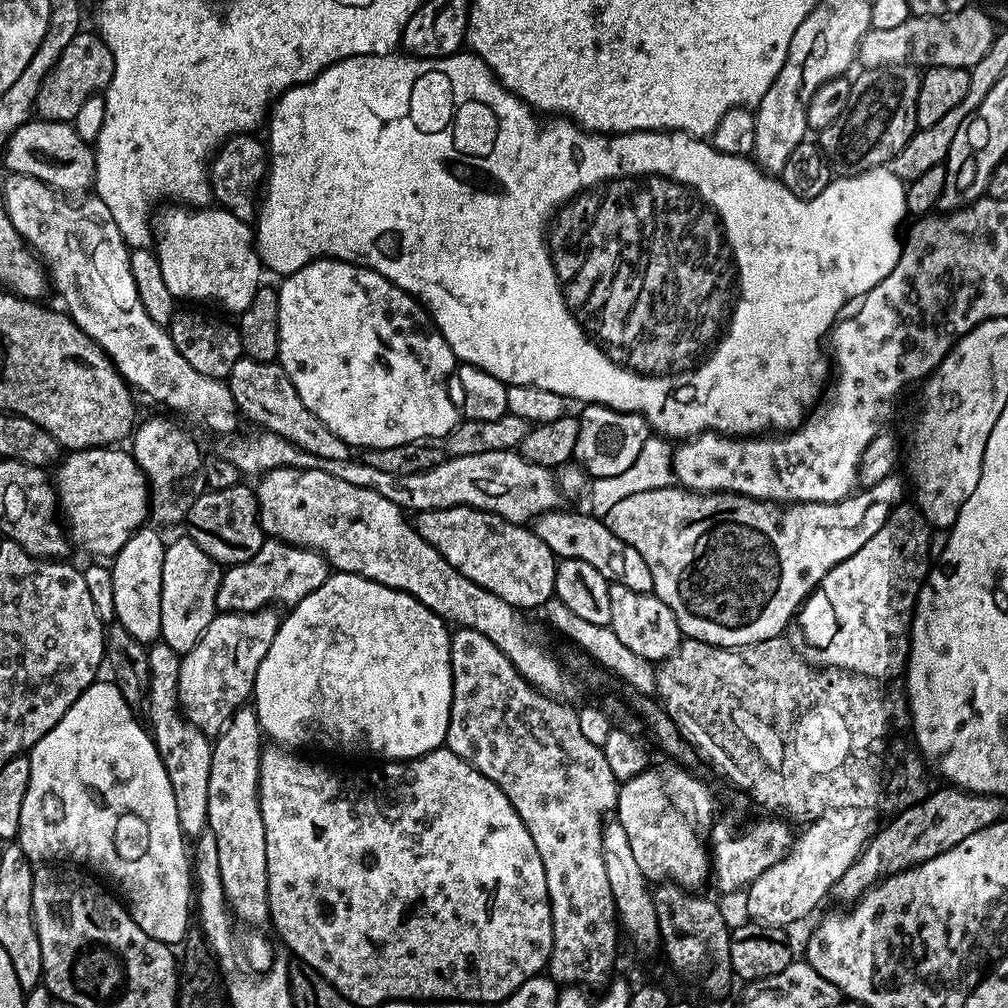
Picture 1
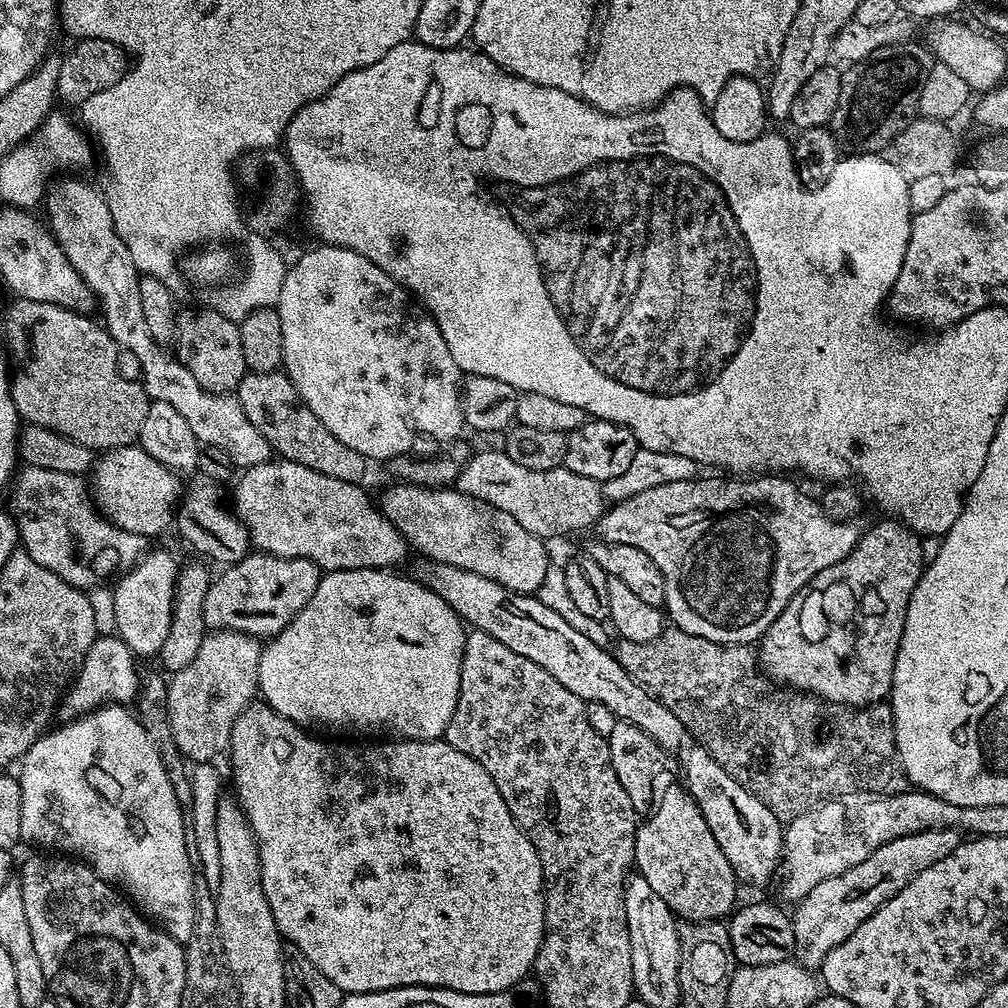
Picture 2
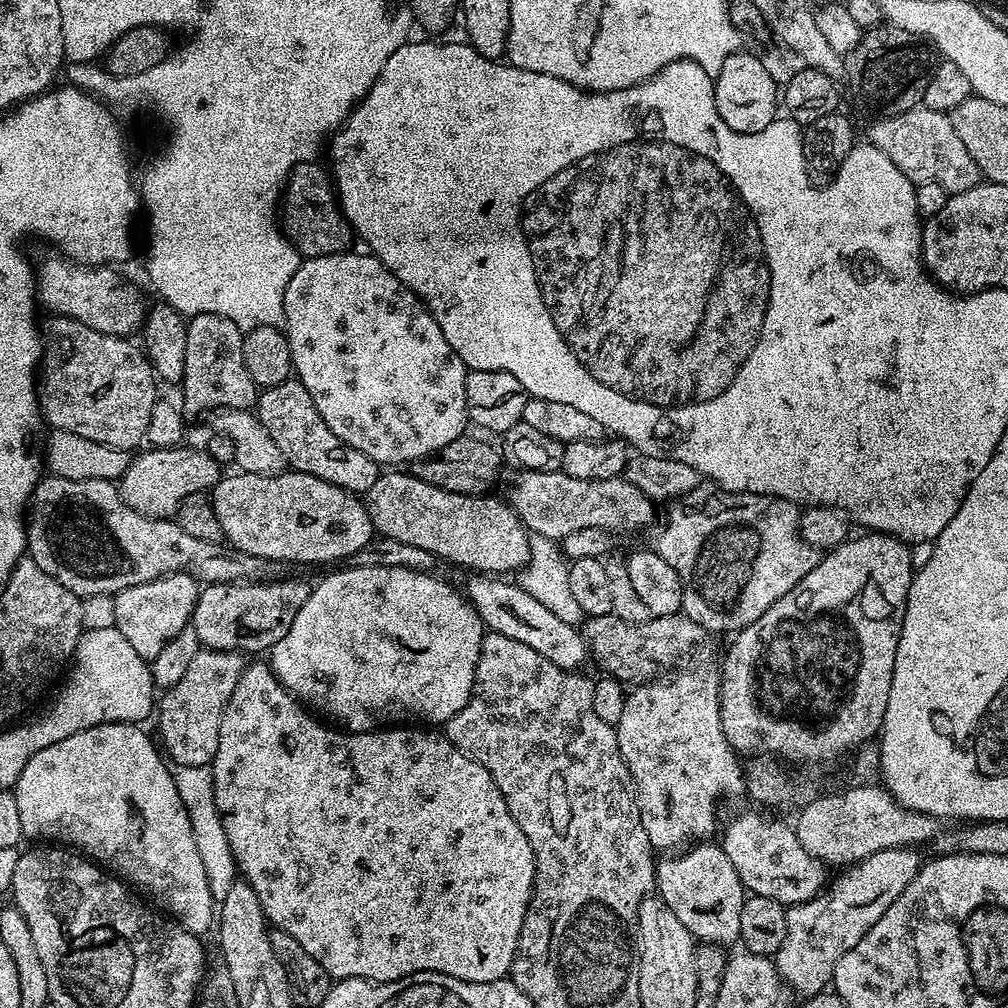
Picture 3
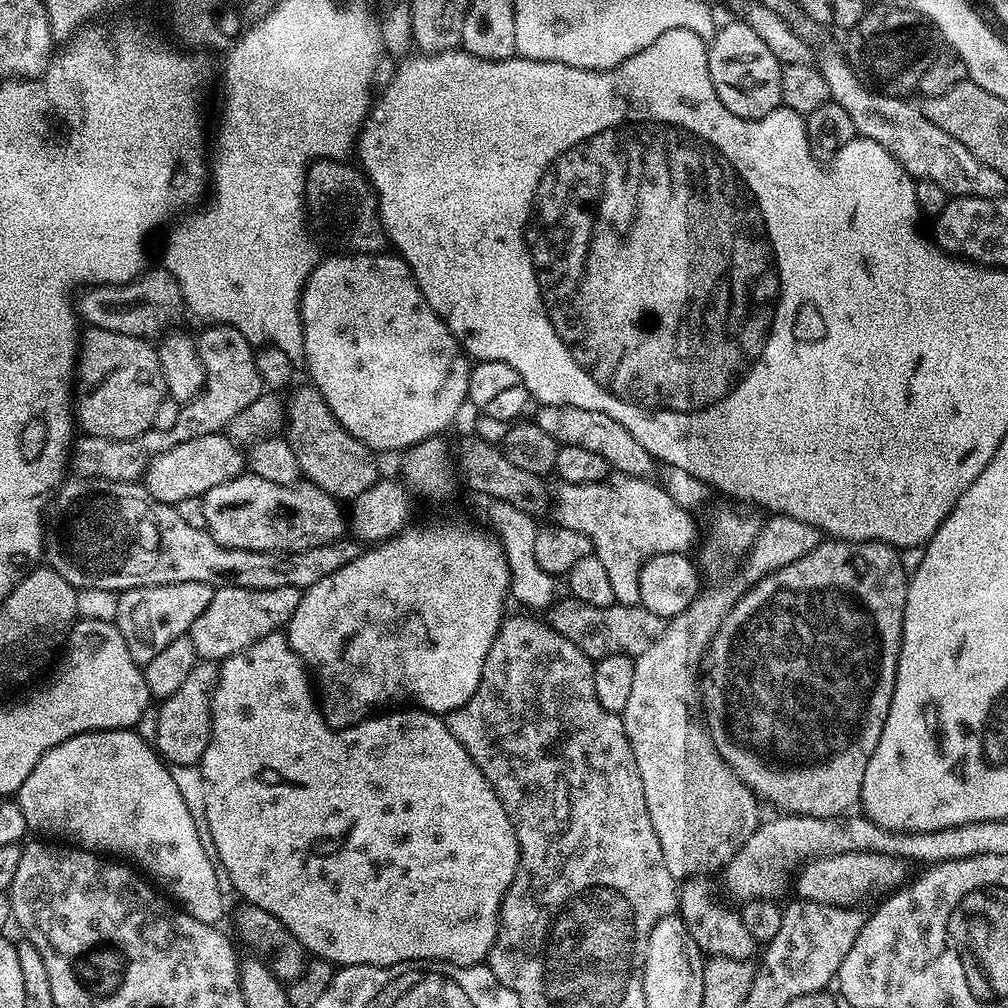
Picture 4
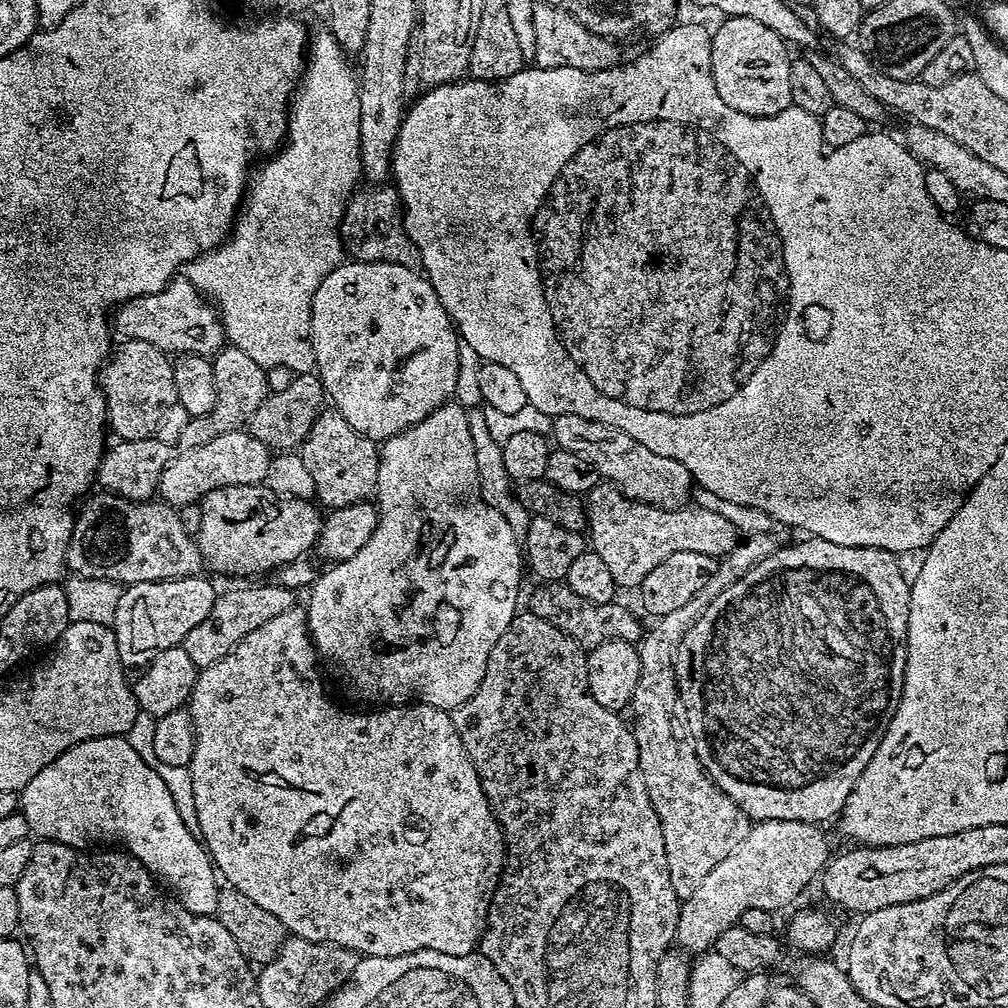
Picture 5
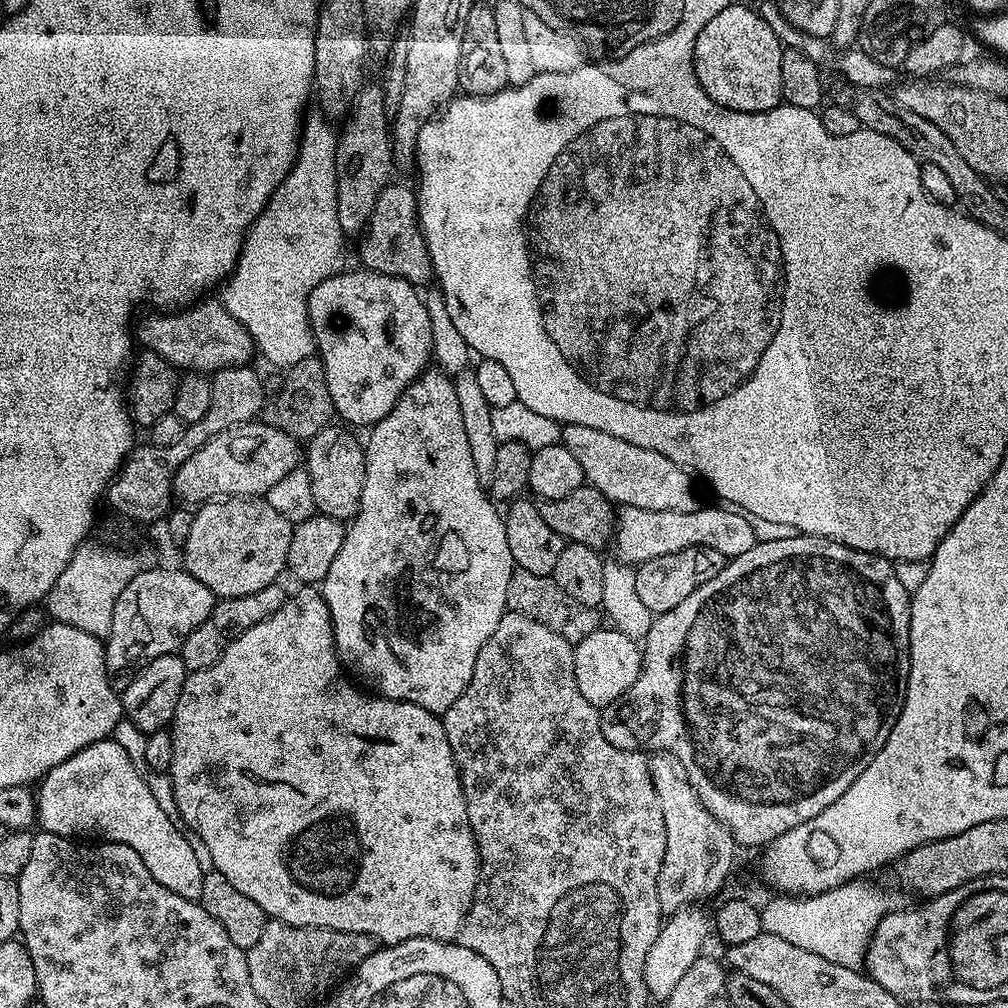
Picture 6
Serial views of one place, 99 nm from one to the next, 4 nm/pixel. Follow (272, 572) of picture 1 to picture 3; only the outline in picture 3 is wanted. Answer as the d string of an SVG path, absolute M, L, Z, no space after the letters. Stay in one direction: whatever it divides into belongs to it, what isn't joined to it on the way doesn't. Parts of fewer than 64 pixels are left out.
M266 580L235 584L204 584L192 611L190 627L205 648L219 652L260 652L270 650L290 630L302 602L306 602L310 584L304 580Z

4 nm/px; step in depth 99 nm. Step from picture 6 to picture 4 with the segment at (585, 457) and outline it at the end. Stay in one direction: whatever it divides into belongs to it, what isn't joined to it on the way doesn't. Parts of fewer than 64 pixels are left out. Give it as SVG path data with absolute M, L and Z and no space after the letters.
M542 404L535 409L534 423L542 426L546 434L556 440L557 445L582 446L582 450L594 450L594 454L602 454L609 469L621 472L627 476L647 477L648 467L654 464L651 456L638 442L634 442L632 435L614 418L607 417L598 410L582 410L582 406L554 406Z

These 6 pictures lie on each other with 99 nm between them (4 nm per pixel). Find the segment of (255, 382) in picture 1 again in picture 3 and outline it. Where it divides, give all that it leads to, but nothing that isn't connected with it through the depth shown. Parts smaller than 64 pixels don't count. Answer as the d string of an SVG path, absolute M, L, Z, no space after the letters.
M289 378L263 389L256 397L254 414L262 426L266 426L270 438L278 442L278 450L282 450L289 469L322 478L322 482L330 482L353 494L368 493L382 474L381 465L362 454L362 450L346 446L346 442L326 426L322 414L318 414L318 406L314 406L314 398L310 398L310 390L298 379Z

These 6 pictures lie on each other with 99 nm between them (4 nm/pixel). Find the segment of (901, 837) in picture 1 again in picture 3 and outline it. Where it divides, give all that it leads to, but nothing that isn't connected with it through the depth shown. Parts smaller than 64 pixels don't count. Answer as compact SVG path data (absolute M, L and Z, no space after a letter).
M915 847L878 850L878 854L870 854L865 860L860 860L841 871L844 873L836 881L833 879L826 890L820 892L813 900L787 909L786 938L782 938L782 946L774 957L776 973L787 987L789 984L794 991L801 992L801 997L807 998L825 991L831 985L838 958L842 958L846 950L854 950L854 946L862 942L870 926L874 926L874 922L878 922L878 918L882 918L882 914L890 910L890 902L894 902L894 898L898 898L898 894L902 894L902 890L906 890L906 886L910 886L910 882L920 873L922 857L912 848Z

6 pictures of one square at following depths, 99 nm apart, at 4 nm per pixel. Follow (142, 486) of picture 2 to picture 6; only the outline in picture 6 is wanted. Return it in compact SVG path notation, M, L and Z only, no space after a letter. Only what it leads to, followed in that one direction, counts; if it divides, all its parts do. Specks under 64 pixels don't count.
M263 422L239 424L207 440L180 469L172 475L172 490L185 505L199 506L230 496L263 497L290 470L301 463L302 448L293 436Z

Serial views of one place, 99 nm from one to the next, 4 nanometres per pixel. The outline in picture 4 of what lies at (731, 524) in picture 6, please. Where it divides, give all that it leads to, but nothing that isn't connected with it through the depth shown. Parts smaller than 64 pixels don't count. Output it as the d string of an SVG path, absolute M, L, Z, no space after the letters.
M618 471L604 477L598 482L589 484L559 485L556 497L551 497L552 516L557 525L570 530L578 530L578 534L586 534L592 543L592 551L606 566L606 575L610 577L610 587L614 589L614 598L618 604L636 606L640 604L638 578L640 568L652 556L667 552L684 552L696 540L696 524L692 521L693 513L689 509L678 506L666 494L666 490L659 483L651 484L651 479L642 476L627 476Z

